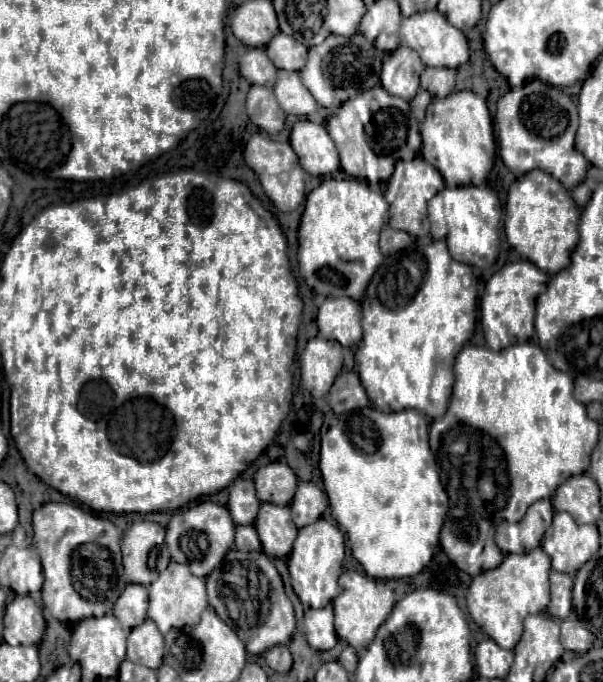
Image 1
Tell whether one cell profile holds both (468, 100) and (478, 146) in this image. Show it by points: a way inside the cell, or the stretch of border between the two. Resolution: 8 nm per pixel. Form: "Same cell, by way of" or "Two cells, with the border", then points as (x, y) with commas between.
Same cell, by way of (461, 108)

